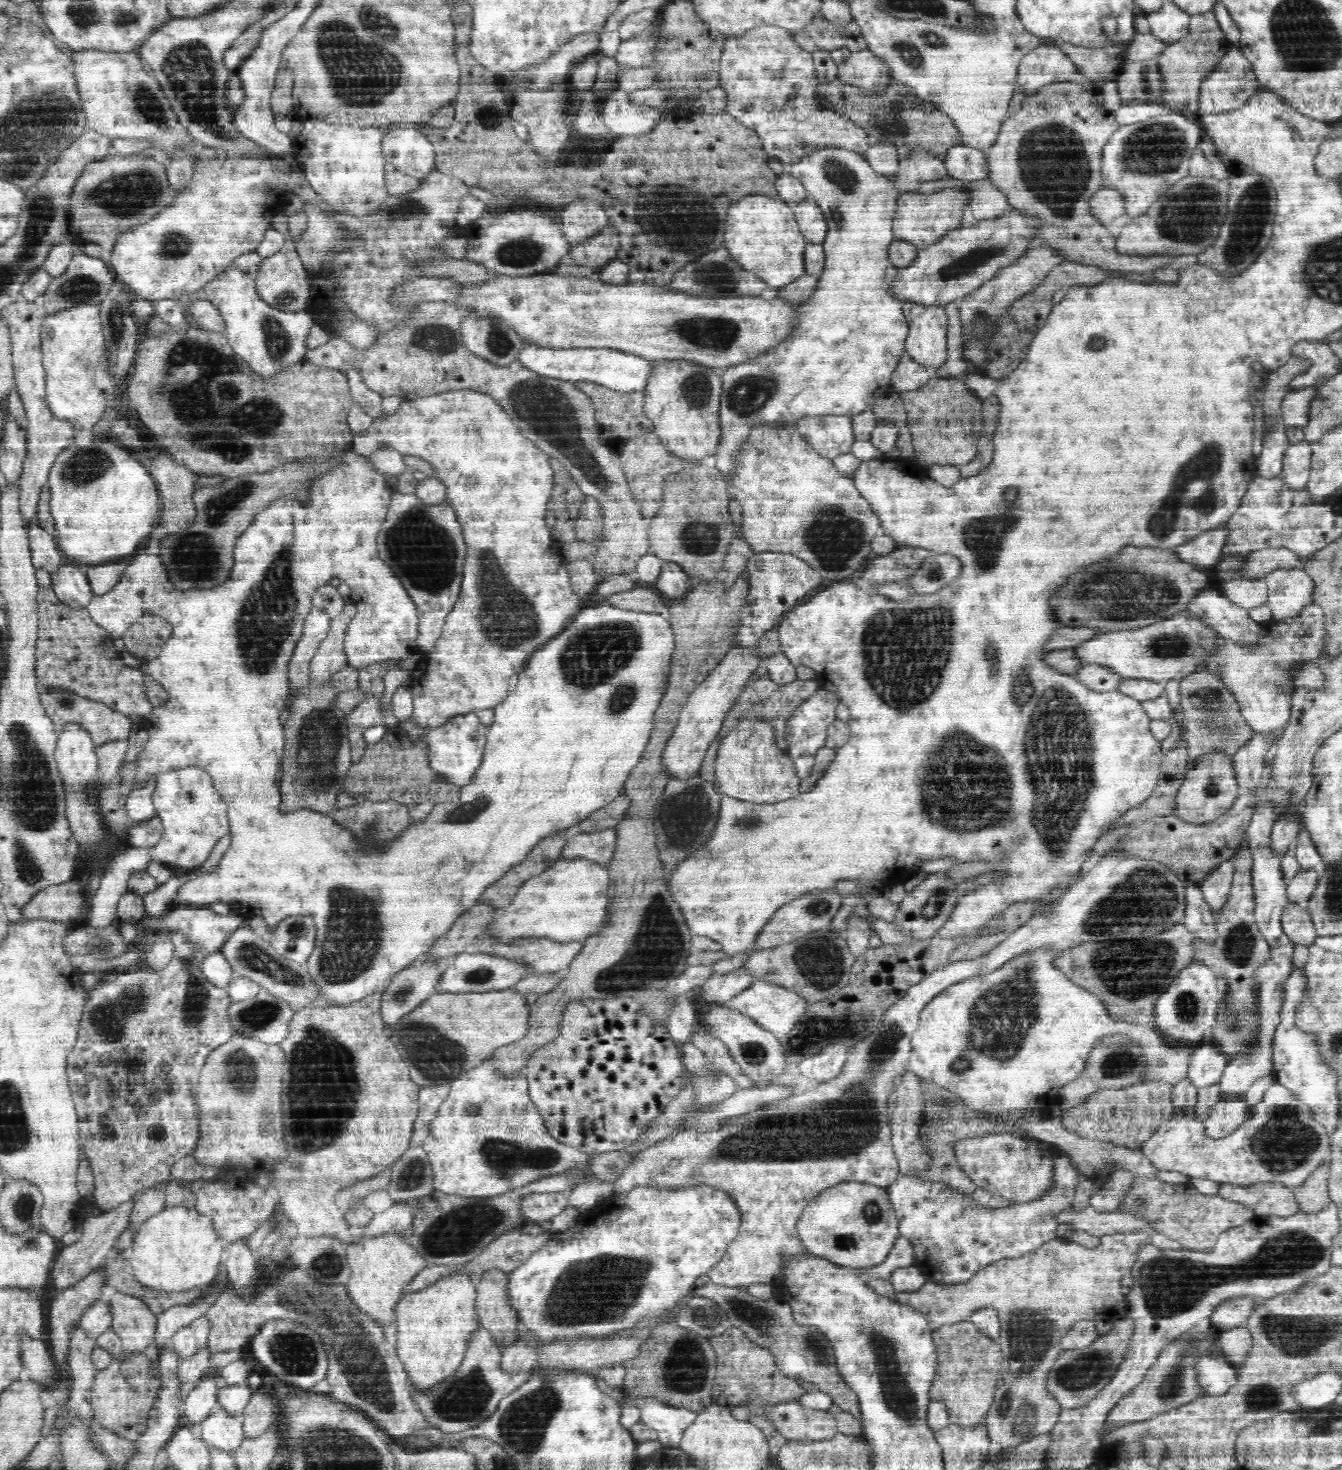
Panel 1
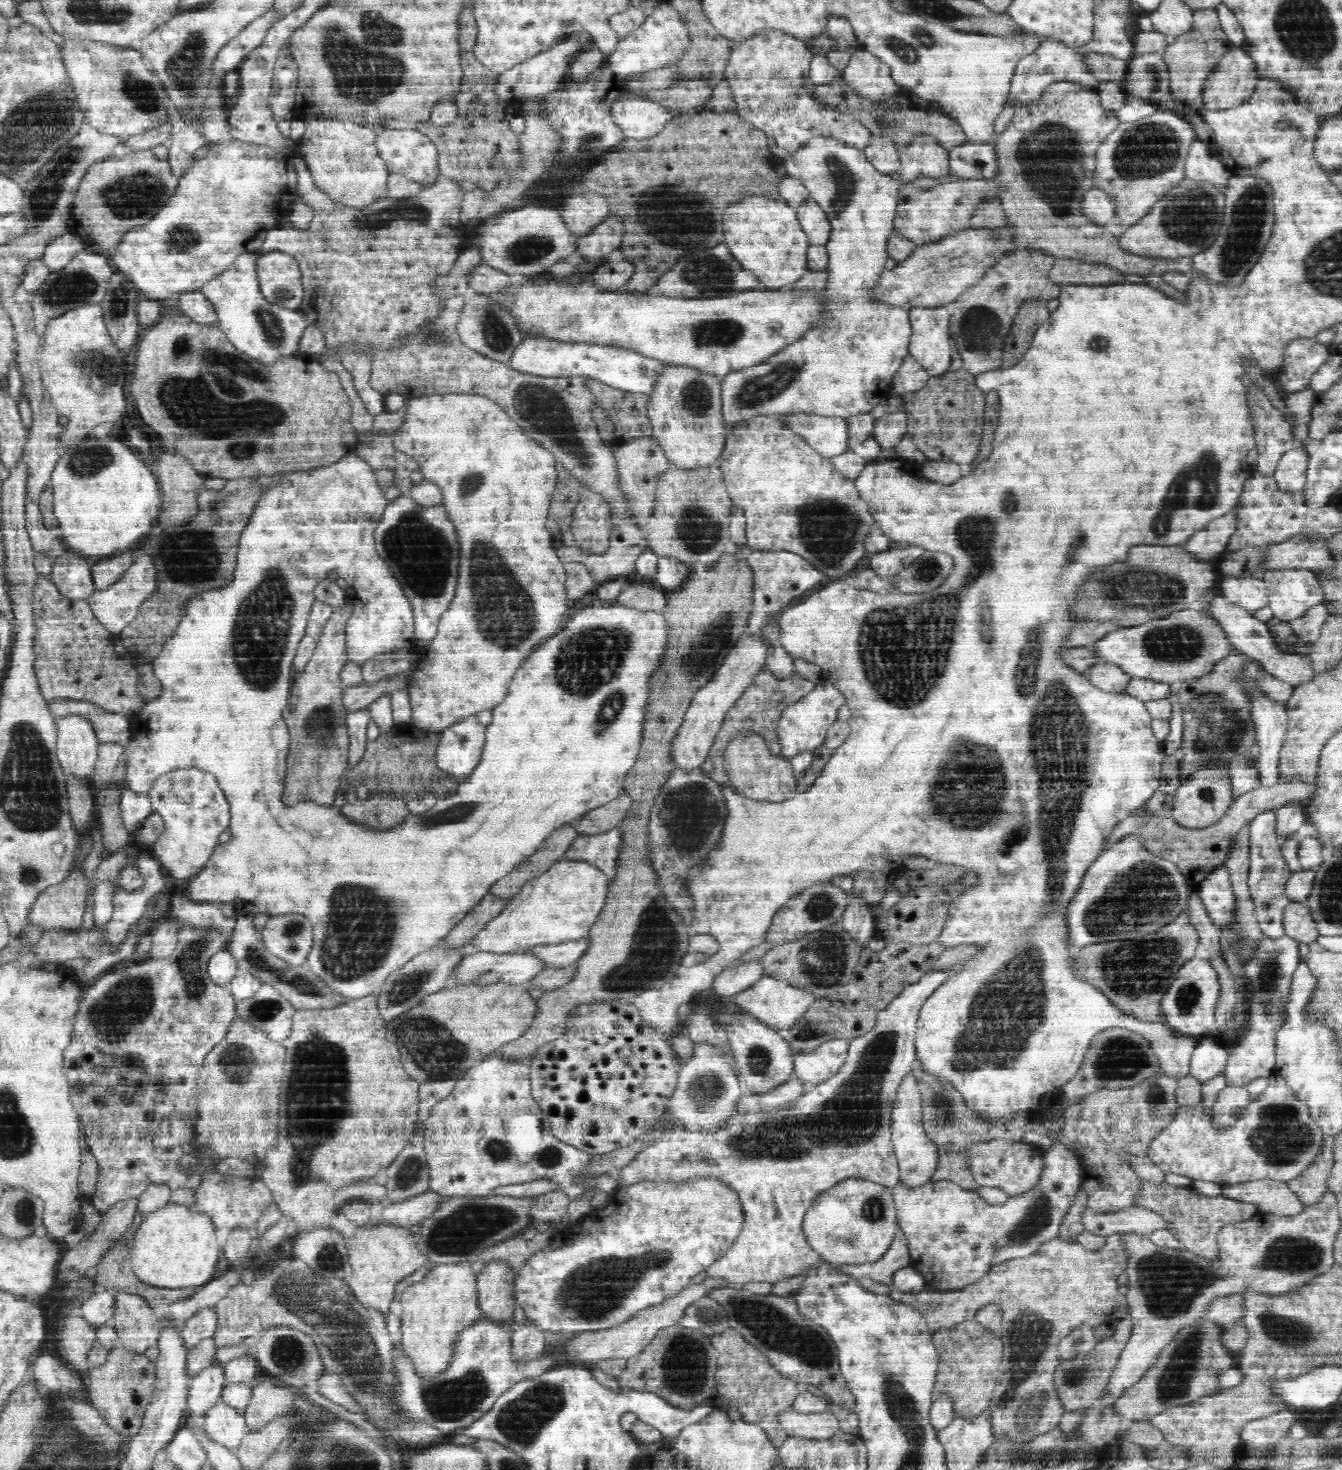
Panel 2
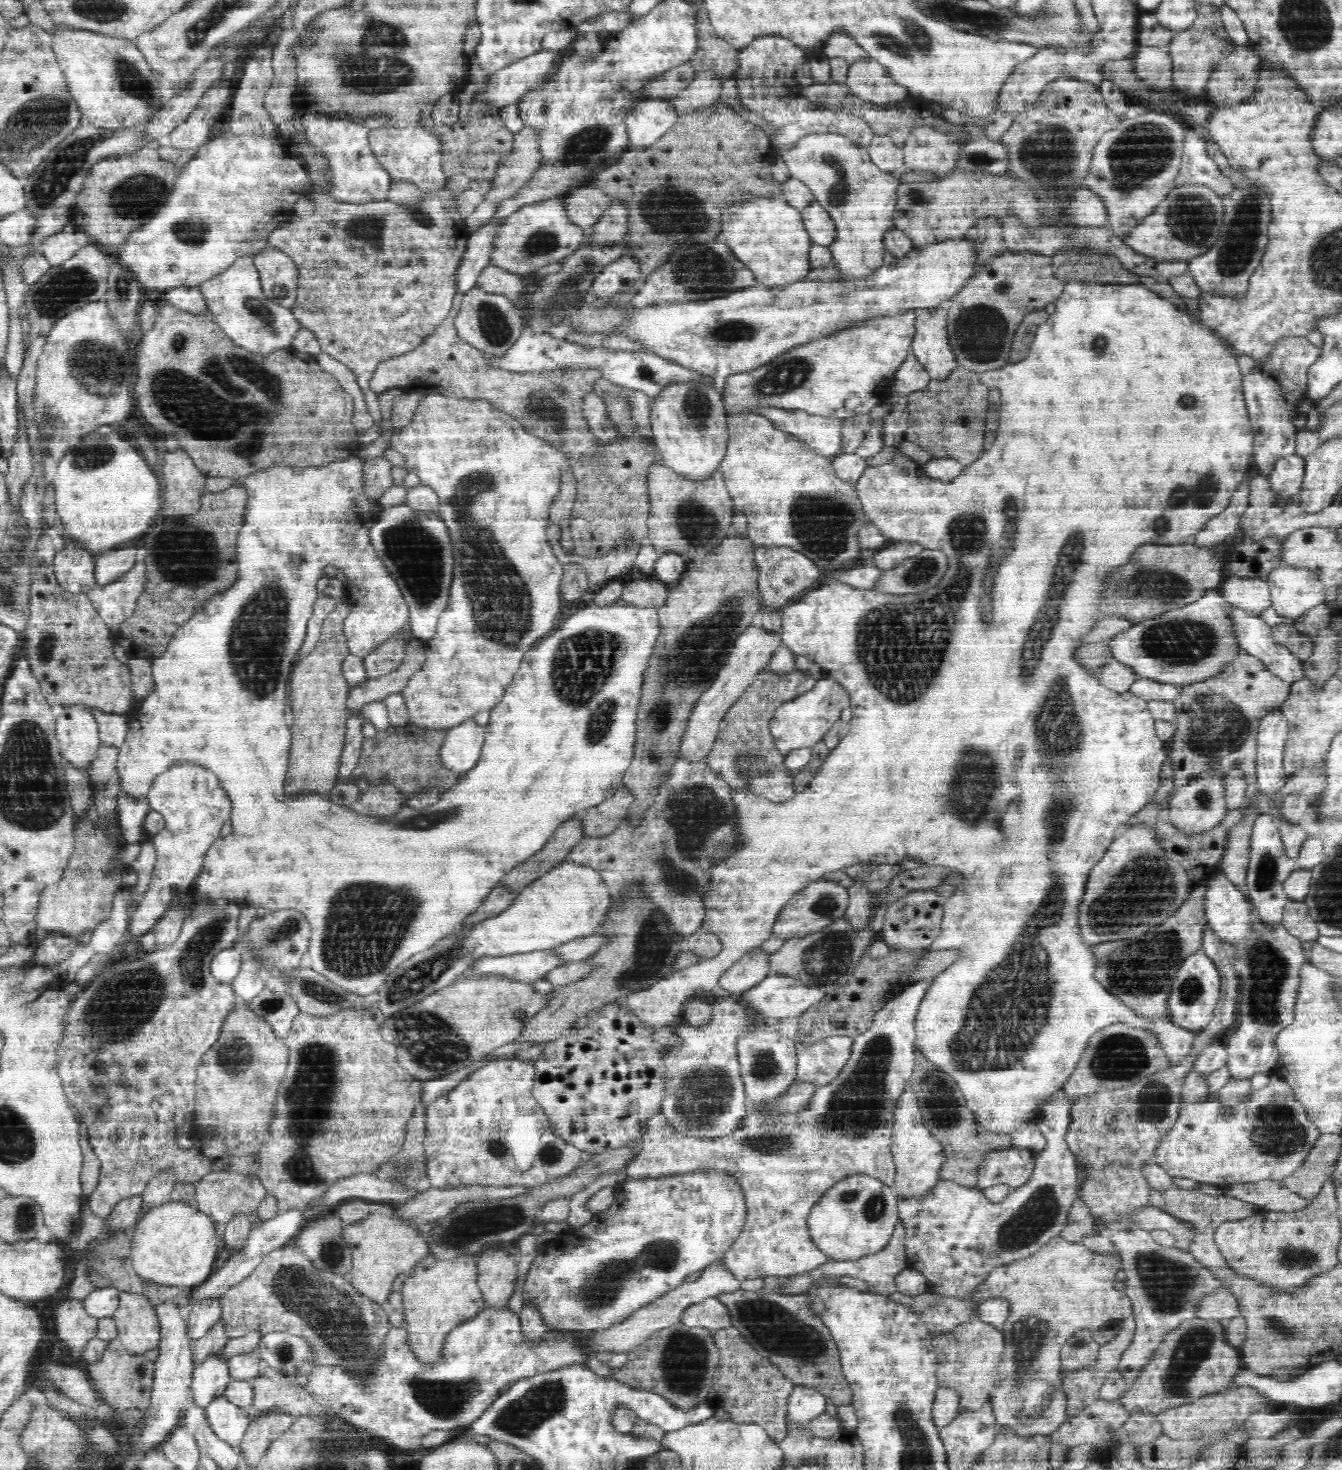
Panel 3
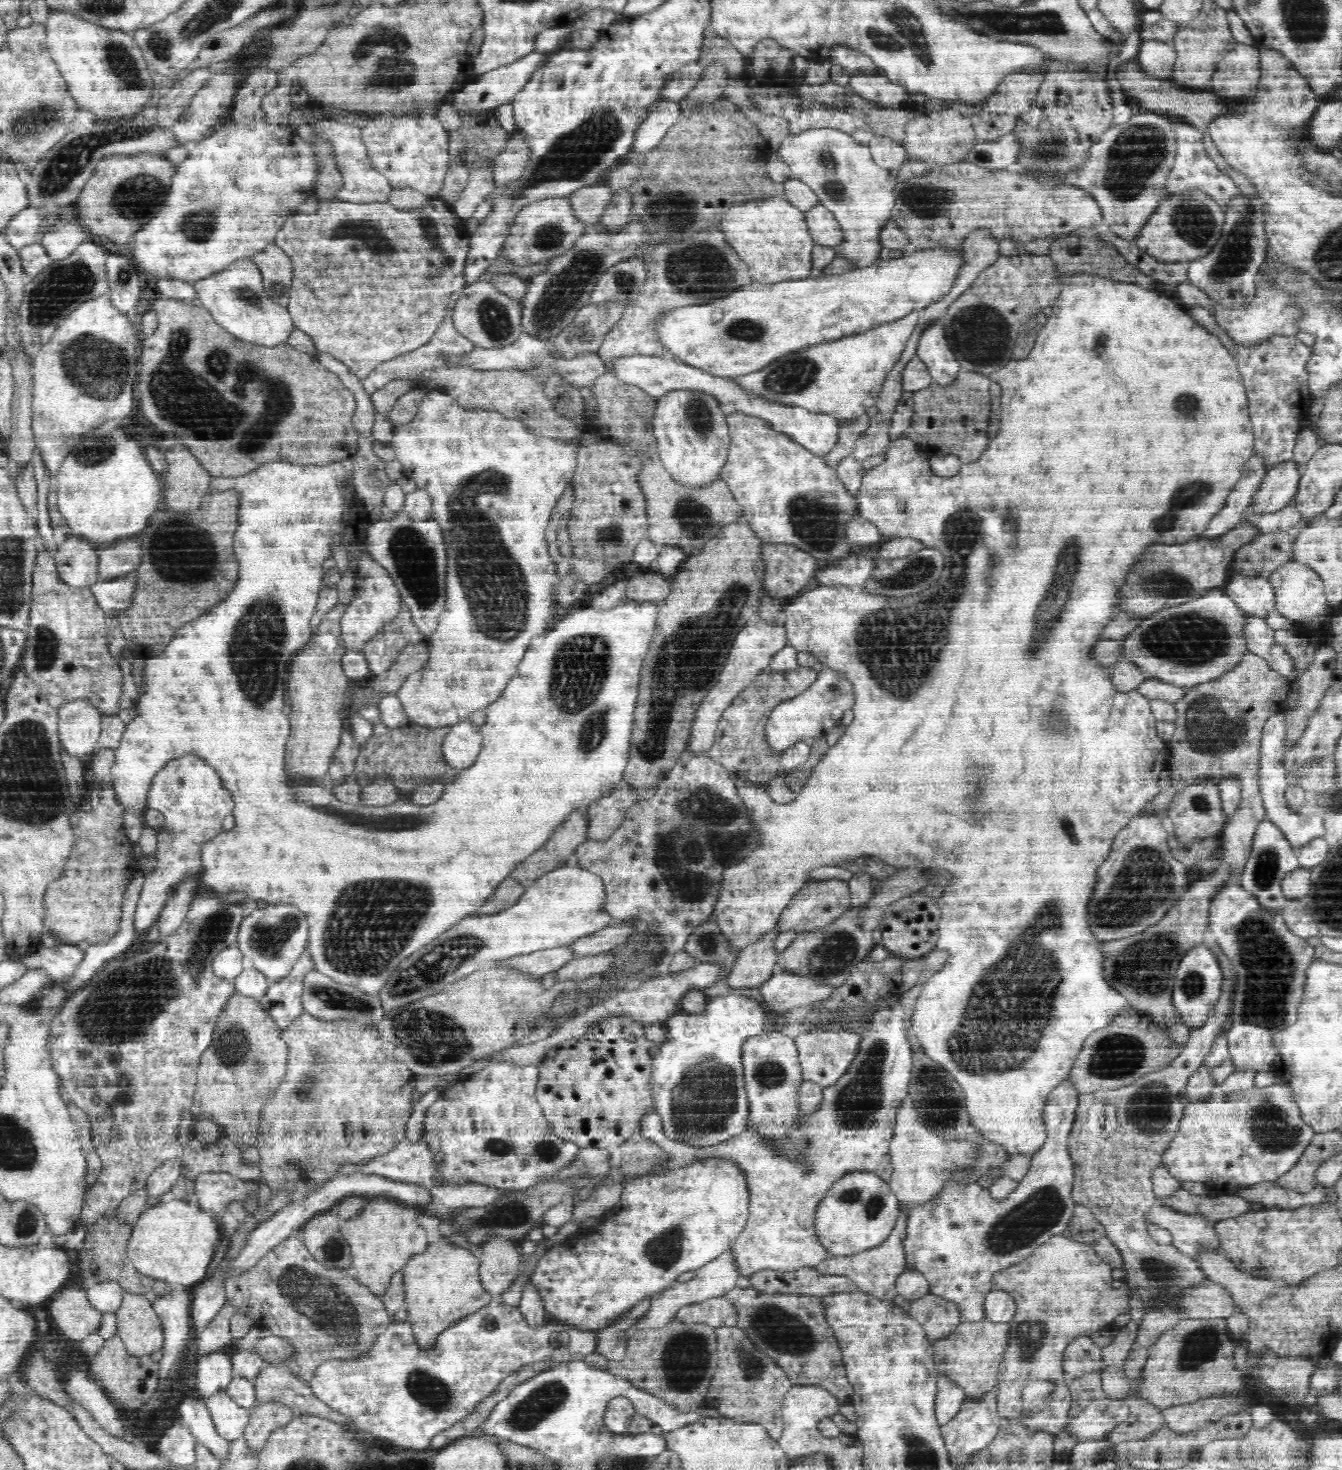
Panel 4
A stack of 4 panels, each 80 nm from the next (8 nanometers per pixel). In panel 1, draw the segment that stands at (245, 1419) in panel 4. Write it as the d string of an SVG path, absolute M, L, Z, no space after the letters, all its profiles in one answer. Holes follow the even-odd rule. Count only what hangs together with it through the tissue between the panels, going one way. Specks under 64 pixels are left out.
M218 1406L200 1424L201 1436L209 1445L216 1448L233 1451L247 1437L243 1427L243 1415L230 1414L223 1406Z

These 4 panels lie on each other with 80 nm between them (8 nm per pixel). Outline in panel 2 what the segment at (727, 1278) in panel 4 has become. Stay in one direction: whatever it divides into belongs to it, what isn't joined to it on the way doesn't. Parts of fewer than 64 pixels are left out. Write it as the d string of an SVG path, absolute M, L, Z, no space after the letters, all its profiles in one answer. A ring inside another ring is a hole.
M708 1275L700 1284L690 1283L688 1286L684 1286L682 1290L674 1292L672 1296L664 1298L662 1302L650 1306L650 1308L644 1308L636 1312L632 1318L627 1319L616 1326L610 1328L604 1328L599 1331L586 1331L576 1334L571 1340L569 1340L564 1346L563 1350L567 1352L567 1356L571 1358L570 1364L582 1364L587 1366L588 1363L596 1363L600 1358L628 1358L630 1356L636 1356L638 1352L644 1350L644 1346L656 1336L656 1333L663 1328L674 1326L678 1323L684 1311L698 1302L700 1299L710 1296L712 1291L718 1289L740 1289L741 1283L732 1282L727 1278L720 1278L719 1276Z

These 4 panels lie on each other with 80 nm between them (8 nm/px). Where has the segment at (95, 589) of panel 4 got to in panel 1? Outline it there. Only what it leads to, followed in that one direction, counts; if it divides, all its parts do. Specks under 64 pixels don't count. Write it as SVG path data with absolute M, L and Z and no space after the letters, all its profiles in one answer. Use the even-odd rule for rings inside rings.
M350 450L347 453L344 453L338 462L331 464L330 468L324 468L322 472L312 472L310 476L304 476L304 484L300 484L300 488L292 488L292 492L284 492L283 495L276 496L274 500L268 500L268 504L264 504L264 508L260 508L260 512L256 512L255 516L253 517L254 522L251 523L252 528L250 528L249 525L248 530L244 530L235 544L236 562L234 563L234 570L231 572L230 580L228 580L226 584L221 584L216 588L204 589L203 591L194 591L186 594L171 592L171 590L169 590L169 586L167 586L166 578L164 578L164 567L160 566L160 557L158 557L158 555L149 555L148 553L140 551L132 556L131 563L126 567L126 570L120 577L118 584L113 585L108 592L94 594L86 606L91 613L92 620L98 622L98 625L102 626L102 628L104 628L113 639L120 638L122 634L141 616L142 610L146 610L146 608L153 608L155 612L159 612L160 617L168 618L168 621L172 621L172 625L174 625L172 637L170 640L168 640L168 642L166 642L166 644L164 644L161 654L154 661L144 663L141 667L144 674L152 676L154 679L156 679L156 681L158 681L158 683L160 683L160 685L162 685L162 687L164 687L164 690L168 693L168 700L159 706L152 705L150 714L148 714L148 717L143 719L141 724L141 728L145 729L147 732L146 736L148 736L148 739L144 744L142 752L138 754L138 758L136 758L136 761L133 763L132 776L134 789L143 789L144 787L147 787L152 781L156 780L158 775L163 774L163 772L170 772L180 767L200 767L208 772L208 774L212 775L212 778L215 781L216 790L223 796L223 799L229 806L229 834L231 835L231 841L228 845L228 848L221 853L220 861L218 864L216 864L216 866L214 866L214 868L212 868L212 870L210 870L210 872L185 882L179 888L176 897L173 899L172 905L182 903L182 905L212 906L216 902L222 902L232 906L235 913L242 916L243 918L249 918L253 915L263 916L264 920L268 924L268 931L269 926L276 924L278 920L282 920L282 918L286 916L309 916L315 924L315 947L306 962L306 969L309 972L308 976L314 979L314 982L316 982L320 987L321 994L323 994L325 998L332 998L333 1004L338 1005L348 1004L350 1002L363 999L365 996L371 995L372 993L382 991L388 983L388 980L394 974L396 974L396 970L400 971L402 968L404 968L404 966L408 966L410 962L414 962L414 960L416 960L416 956L426 955L427 952L430 952L437 939L444 936L446 932L448 932L448 929L452 928L452 925L460 918L460 916L463 915L463 913L465 913L467 910L470 910L470 908L480 902L482 895L488 886L494 884L497 880L500 880L500 878L510 871L512 867L520 864L526 858L526 856L531 854L531 850L545 836L551 835L554 832L558 832L561 829L567 829L575 822L584 820L584 818L586 818L590 812L596 812L598 809L602 809L609 802L612 802L612 800L614 800L617 796L620 796L620 794L624 793L623 786L625 785L626 779L628 778L632 768L634 768L634 766L636 766L636 764L639 762L642 753L644 753L644 746L646 746L646 742L648 740L648 732L649 729L652 728L652 712L654 712L654 708L656 708L657 701L660 700L662 689L665 688L664 676L665 673L668 672L668 662L670 656L672 655L674 644L674 634L671 625L669 624L669 620L662 618L661 614L656 615L654 613L636 612L632 609L618 608L616 605L605 601L600 601L597 606L589 606L584 608L580 607L572 620L568 622L566 625L568 628L565 628L562 634L558 634L558 636L554 636L552 640L548 640L544 646L540 646L540 648L538 648L538 650L536 650L536 652L530 656L530 658L527 660L528 664L525 664L524 668L521 669L520 672L518 672L514 677L512 690L510 690L508 696L506 696L506 700L499 702L495 706L494 720L492 721L492 724L488 726L482 763L480 763L480 766L478 766L476 772L474 772L472 780L469 780L468 784L464 784L464 786L460 787L460 794L458 794L457 800L442 800L436 802L434 808L428 814L426 814L425 818L422 818L422 820L410 821L408 825L405 825L404 828L400 830L400 833L397 833L396 836L392 838L392 840L377 842L371 842L370 840L362 839L362 836L359 836L358 832L352 832L351 828L348 828L347 825L340 824L339 821L333 816L333 813L324 812L316 808L298 808L294 811L287 811L286 813L282 812L280 810L283 791L281 784L283 780L283 763L285 758L284 752L286 750L287 736L285 733L286 727L282 725L282 722L280 722L280 714L282 714L282 710L284 710L290 702L292 682L291 677L289 676L289 664L294 656L294 652L296 652L298 642L300 642L302 639L307 617L310 615L310 611L312 610L312 594L314 594L314 590L316 590L318 586L322 586L324 582L328 582L330 578L333 577L342 578L342 580L345 580L350 587L350 602L356 605L356 615L351 619L349 628L346 630L344 647L345 654L347 655L347 661L352 666L359 669L362 666L366 666L366 664L381 663L386 659L393 657L406 657L407 655L419 652L419 649L416 645L416 638L418 635L416 607L414 607L412 599L408 596L405 588L402 586L402 583L400 580L398 580L398 577L394 575L394 571L392 571L392 569L383 560L380 560L378 552L376 552L376 534L381 531L381 524L384 520L384 517L386 516L387 508L390 504L392 495L392 489L387 485L387 482L385 481L385 475L380 474L364 455Z

